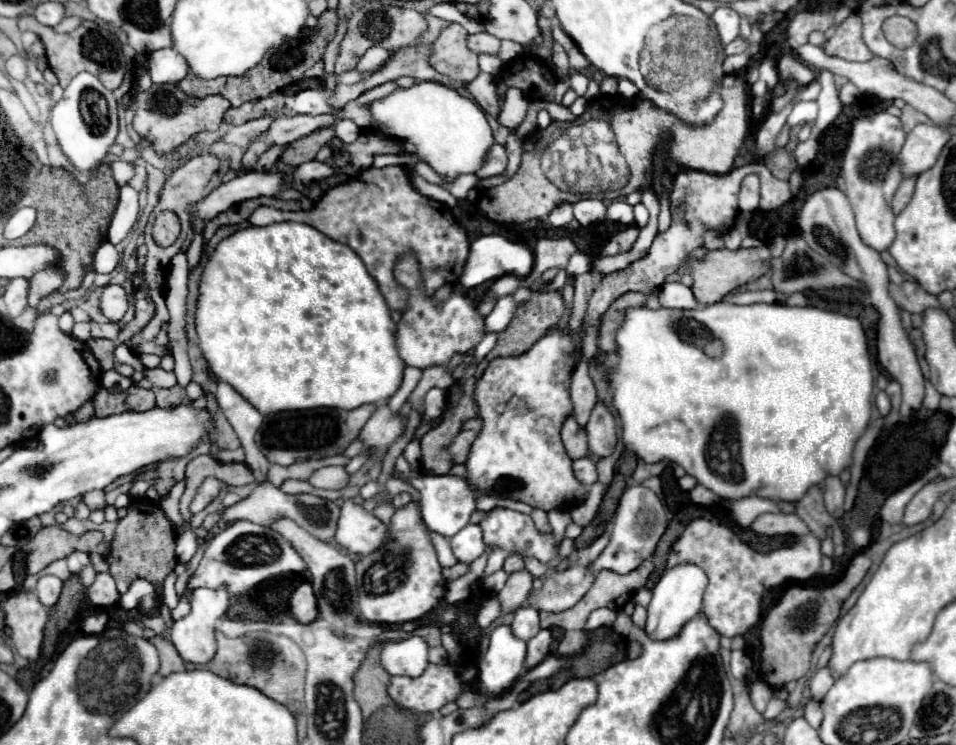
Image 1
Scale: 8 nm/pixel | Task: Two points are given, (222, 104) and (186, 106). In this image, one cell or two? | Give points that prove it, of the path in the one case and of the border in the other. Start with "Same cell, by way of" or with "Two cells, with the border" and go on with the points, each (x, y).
Same cell, by way of (199, 113)

